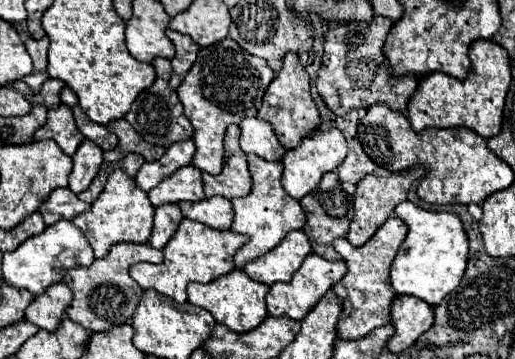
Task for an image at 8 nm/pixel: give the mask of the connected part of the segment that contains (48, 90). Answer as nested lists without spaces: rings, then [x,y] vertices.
[[[48,79],[42,85],[42,91],[38,95],[28,95],[30,103],[42,103],[48,109],[56,109],[60,105],[60,89],[64,87],[64,83],[60,79]]]

